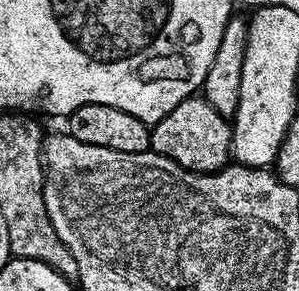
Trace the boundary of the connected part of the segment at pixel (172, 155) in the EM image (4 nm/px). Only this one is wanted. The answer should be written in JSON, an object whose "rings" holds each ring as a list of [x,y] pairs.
{"rings":[[[194,95],[183,99],[175,111],[167,111],[150,128],[149,148],[162,153],[167,159],[179,163],[179,167],[196,173],[218,173],[230,164],[233,152],[233,130],[230,122],[215,107],[211,107],[204,95]]]}

